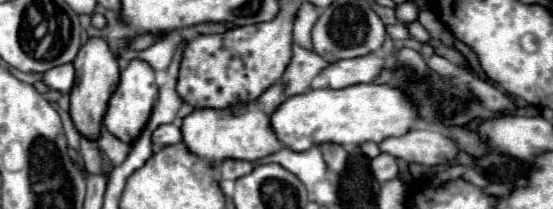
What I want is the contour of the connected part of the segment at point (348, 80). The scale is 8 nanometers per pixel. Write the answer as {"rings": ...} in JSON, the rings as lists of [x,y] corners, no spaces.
{"rings":[[[369,53],[367,57],[343,59],[327,65],[321,75],[329,81],[329,89],[345,89],[359,83],[371,83],[383,69],[385,59],[381,55]]]}

